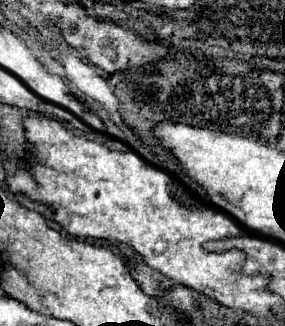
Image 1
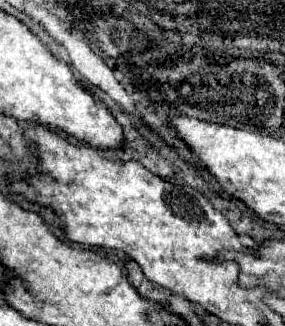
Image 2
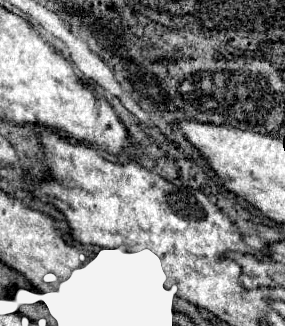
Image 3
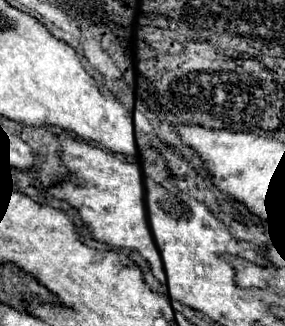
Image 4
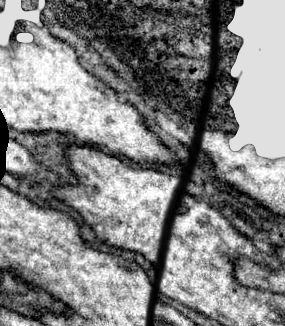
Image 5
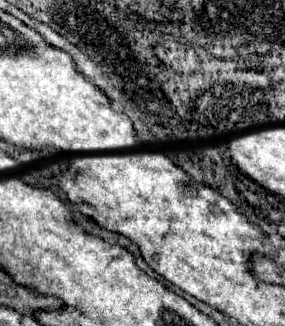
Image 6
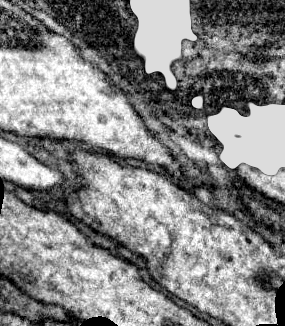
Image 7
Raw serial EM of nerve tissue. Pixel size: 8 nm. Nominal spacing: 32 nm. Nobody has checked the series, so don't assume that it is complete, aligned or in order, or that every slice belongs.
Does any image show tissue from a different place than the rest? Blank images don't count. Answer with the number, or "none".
none

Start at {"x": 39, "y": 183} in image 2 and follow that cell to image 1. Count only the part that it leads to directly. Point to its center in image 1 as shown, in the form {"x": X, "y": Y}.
{"x": 114, "y": 196}

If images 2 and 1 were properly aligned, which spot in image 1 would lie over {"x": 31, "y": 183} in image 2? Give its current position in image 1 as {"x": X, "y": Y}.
{"x": 34, "y": 177}

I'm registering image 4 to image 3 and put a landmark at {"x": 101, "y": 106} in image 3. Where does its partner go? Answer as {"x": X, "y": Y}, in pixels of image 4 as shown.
{"x": 107, "y": 105}

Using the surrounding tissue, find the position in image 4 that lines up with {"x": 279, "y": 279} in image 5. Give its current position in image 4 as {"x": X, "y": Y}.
{"x": 282, "y": 282}

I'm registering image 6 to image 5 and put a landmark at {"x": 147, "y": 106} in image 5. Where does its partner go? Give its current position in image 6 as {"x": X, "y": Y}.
{"x": 137, "y": 122}

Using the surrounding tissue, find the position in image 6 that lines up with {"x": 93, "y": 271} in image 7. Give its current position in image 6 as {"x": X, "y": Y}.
{"x": 91, "y": 259}

